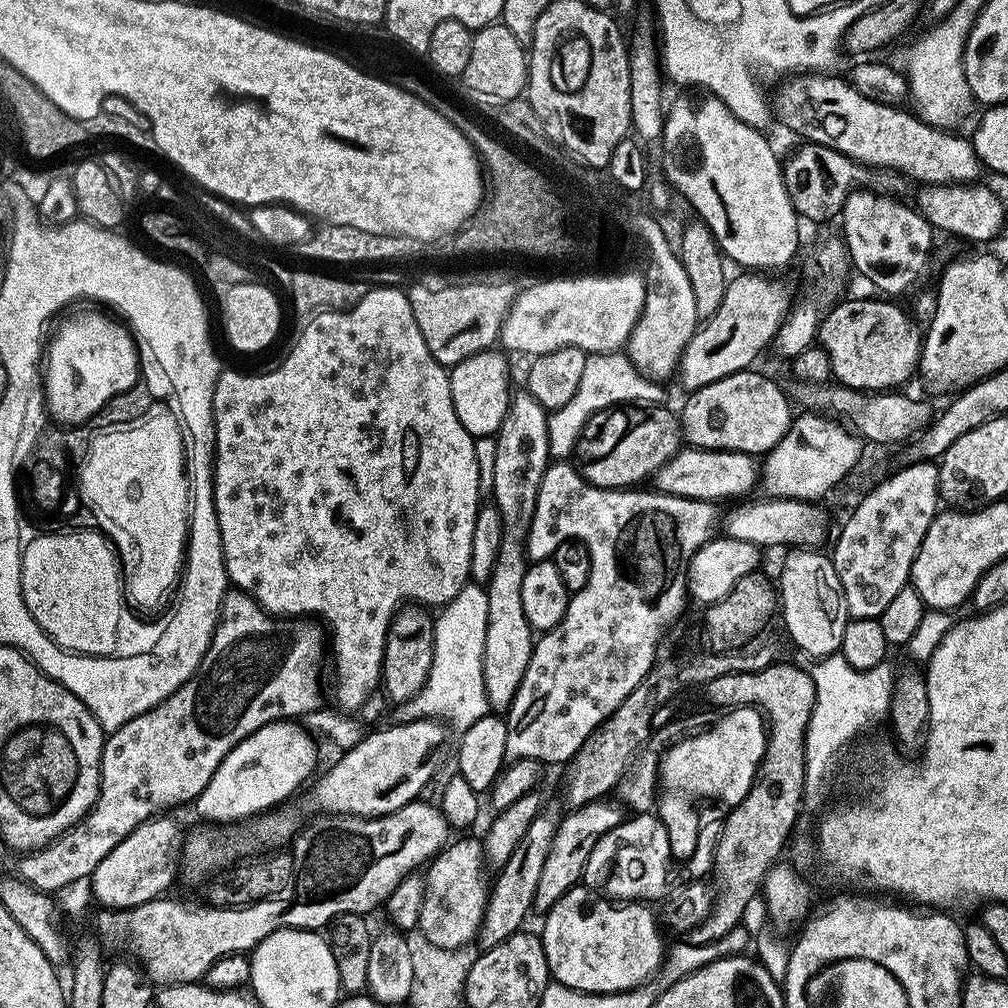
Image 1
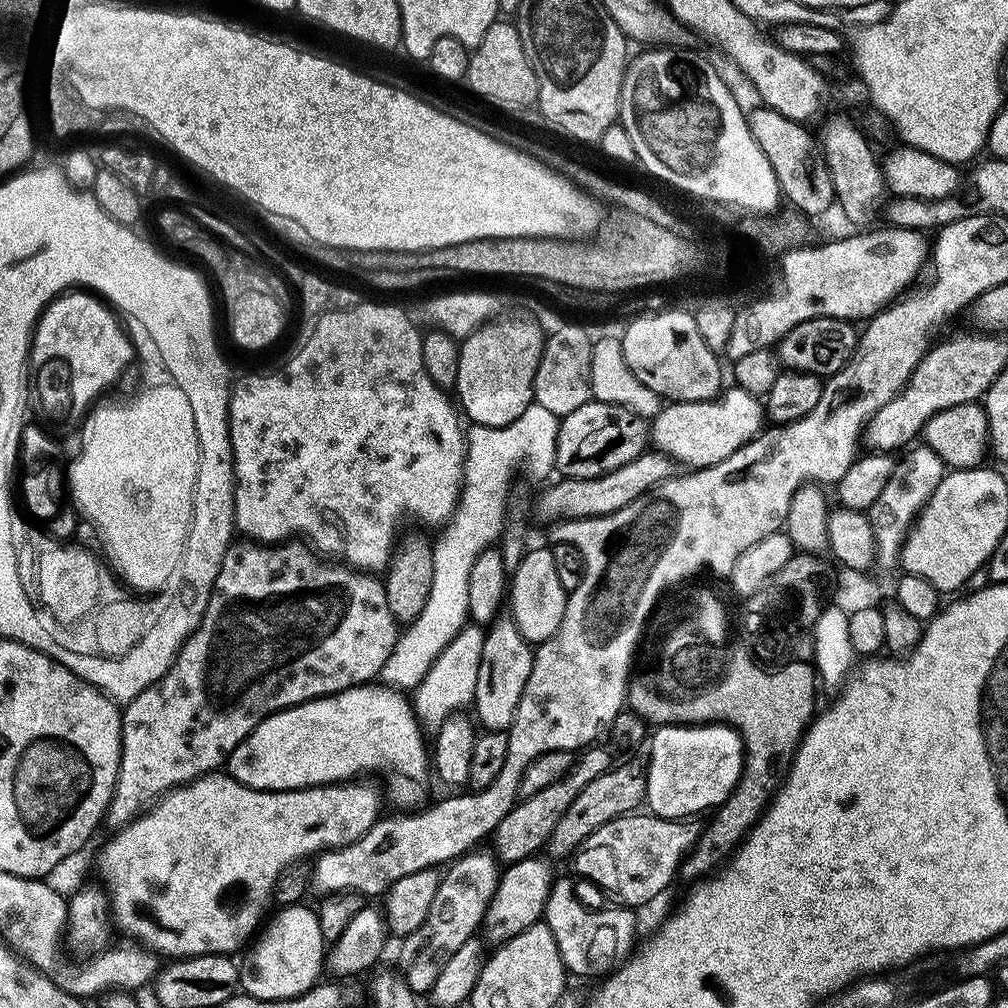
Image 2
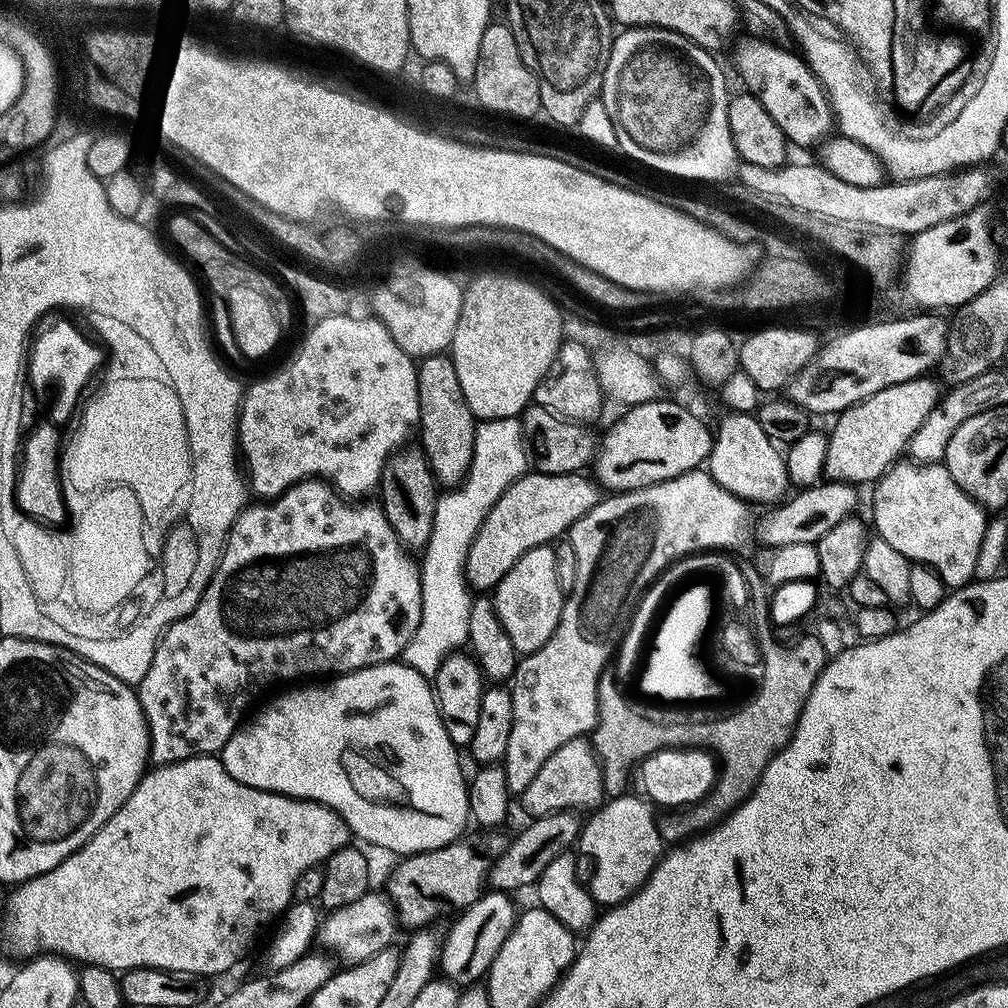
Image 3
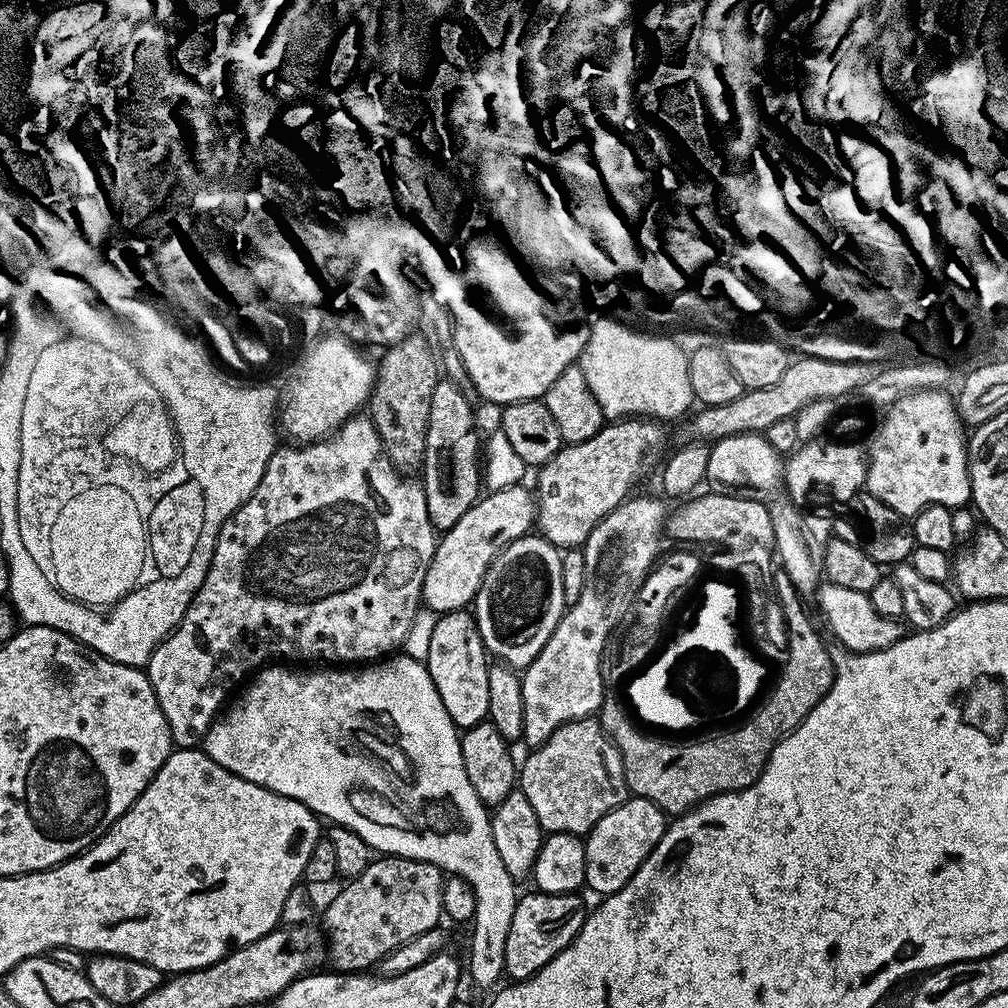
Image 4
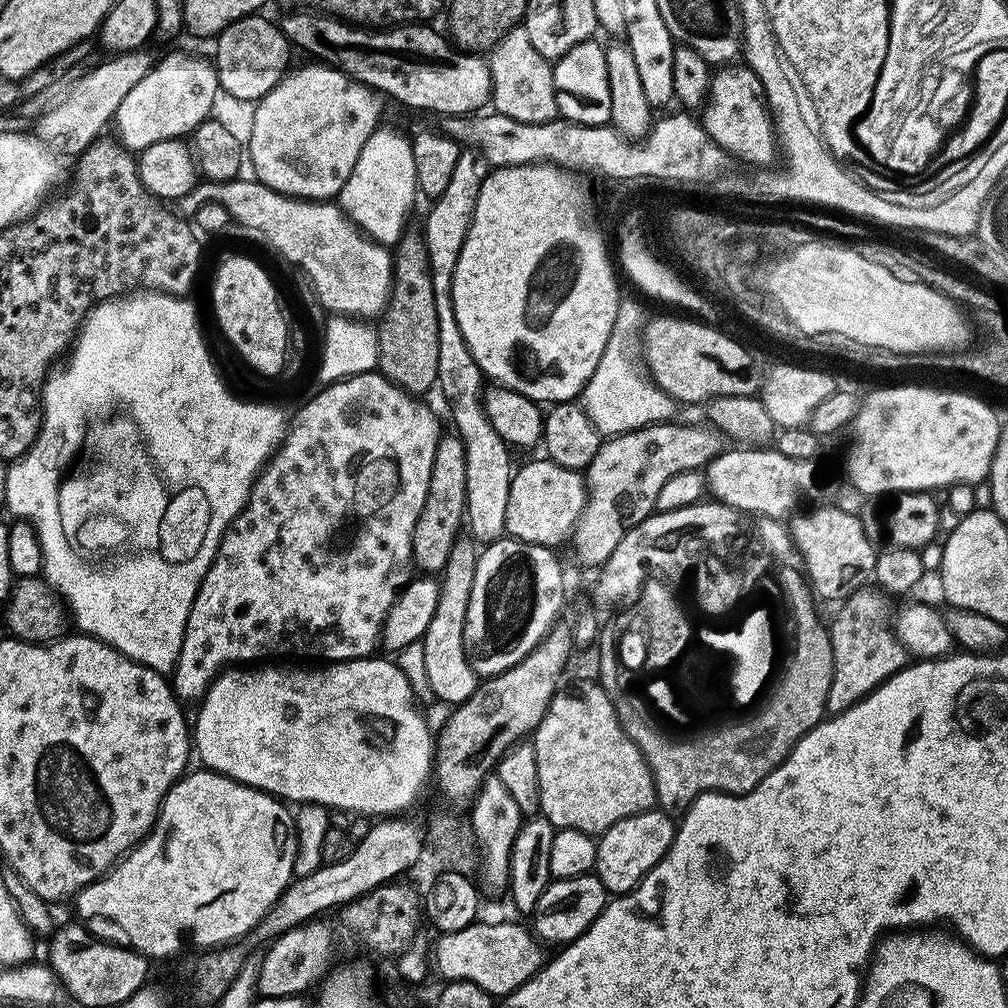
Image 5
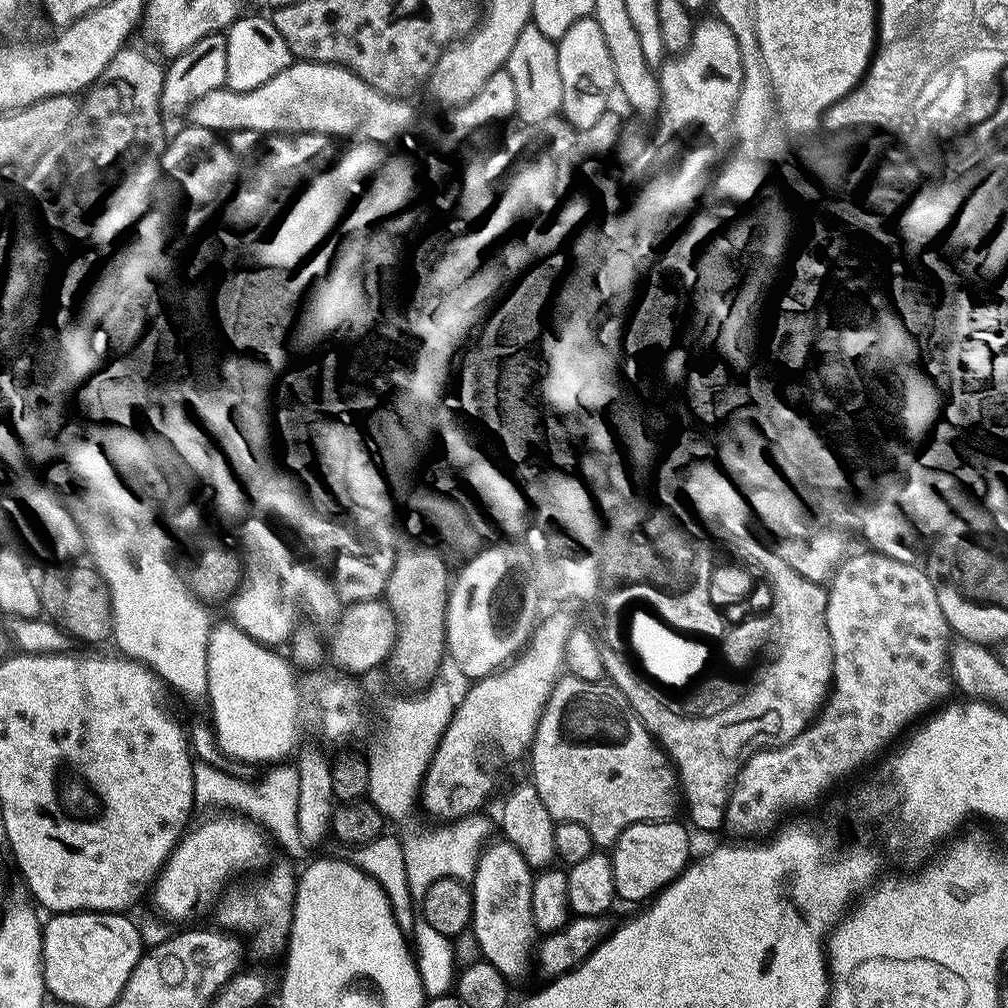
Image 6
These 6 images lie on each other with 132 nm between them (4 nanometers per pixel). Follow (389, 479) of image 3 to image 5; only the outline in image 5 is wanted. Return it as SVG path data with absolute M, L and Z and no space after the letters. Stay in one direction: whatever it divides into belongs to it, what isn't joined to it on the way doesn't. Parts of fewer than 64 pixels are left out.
M405 235L395 245L392 258L392 293L388 296L388 305L378 320L378 371L391 384L406 392L424 394L433 390L438 374L438 313L435 309L434 286L431 284L431 267L428 264L427 246L419 235Z

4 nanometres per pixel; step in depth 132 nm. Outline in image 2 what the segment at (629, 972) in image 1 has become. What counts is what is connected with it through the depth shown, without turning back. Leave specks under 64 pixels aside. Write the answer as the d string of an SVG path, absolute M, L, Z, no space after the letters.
M553 879L542 920L547 924L550 934L554 934L558 954L562 958L565 969L573 977L603 977L627 960L633 951L634 941L637 939L636 916L632 913L635 911L628 906L611 907L604 908L601 912L584 908L583 902L576 897L575 886L570 881Z

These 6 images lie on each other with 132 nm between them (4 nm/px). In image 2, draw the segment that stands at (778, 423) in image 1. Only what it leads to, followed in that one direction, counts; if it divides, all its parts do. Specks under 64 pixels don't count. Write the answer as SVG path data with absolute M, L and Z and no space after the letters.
M728 386L712 400L665 403L650 420L650 444L677 465L689 464L687 467L692 470L709 468L760 435L765 420L765 409L757 397Z

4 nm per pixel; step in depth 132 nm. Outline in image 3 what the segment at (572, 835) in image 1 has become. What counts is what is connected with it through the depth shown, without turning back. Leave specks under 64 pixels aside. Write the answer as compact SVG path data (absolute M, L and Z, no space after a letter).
M488 890L455 917L457 920L448 936L446 932L443 937L438 961L439 971L453 984L472 986L487 977L494 958L498 958L498 950L502 950L502 942L506 942L510 930L516 924L518 908L512 905L512 898L509 893Z

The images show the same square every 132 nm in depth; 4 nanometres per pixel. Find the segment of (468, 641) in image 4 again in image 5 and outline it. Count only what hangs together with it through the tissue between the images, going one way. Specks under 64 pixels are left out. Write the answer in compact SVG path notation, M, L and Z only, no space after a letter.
M469 535L457 537L451 547L450 558L444 568L440 581L440 598L434 617L423 638L424 658L427 680L431 693L436 694L450 706L462 704L468 700L480 683L479 677L470 666L464 648L466 610L469 608L470 590L473 588L476 573L478 548Z

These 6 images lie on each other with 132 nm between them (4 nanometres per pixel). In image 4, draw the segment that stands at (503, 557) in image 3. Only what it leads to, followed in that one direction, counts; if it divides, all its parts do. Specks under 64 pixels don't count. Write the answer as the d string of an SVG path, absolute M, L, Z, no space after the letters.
M519 483L481 495L476 504L470 506L470 510L466 510L466 514L462 514L462 518L458 518L458 522L454 522L454 526L450 526L450 530L439 537L436 553L426 570L424 579L422 604L425 609L435 614L467 609L475 601L484 581L484 575L490 570L491 564L498 558L500 552L516 539L522 539L533 531L536 523L536 501L533 493L529 489L527 492L524 487L523 483Z

